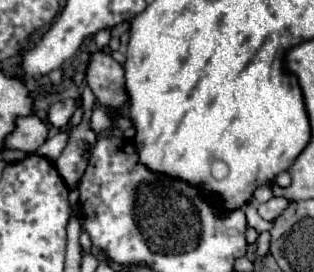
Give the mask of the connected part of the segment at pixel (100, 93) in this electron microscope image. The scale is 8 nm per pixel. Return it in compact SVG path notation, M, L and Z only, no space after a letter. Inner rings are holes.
M96 52L90 58L90 66L86 72L88 86L92 88L96 100L112 110L124 108L128 104L126 80L122 66L106 52Z

